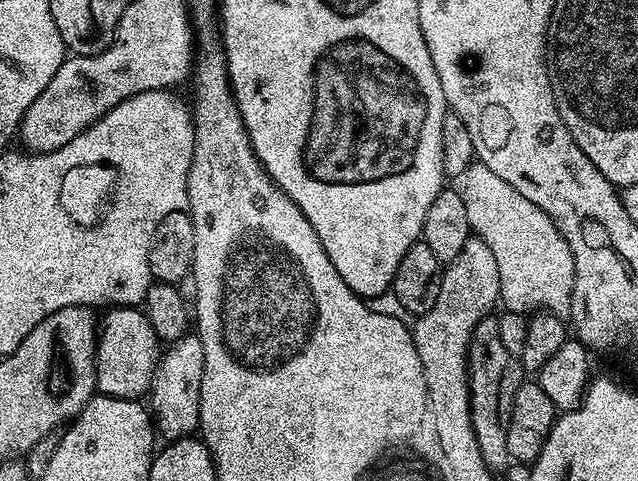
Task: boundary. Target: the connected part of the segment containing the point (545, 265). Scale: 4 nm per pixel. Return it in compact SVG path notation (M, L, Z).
M473 162L462 177L458 191L466 202L466 218L470 222L472 232L480 237L494 254L494 262L498 262L498 278L500 279L500 299L503 307L509 312L532 314L537 310L549 312L559 320L567 321L572 315L572 291L574 290L574 254L570 254L570 246L566 238L550 222L550 218L530 198L522 198L510 182L502 182L490 166Z

